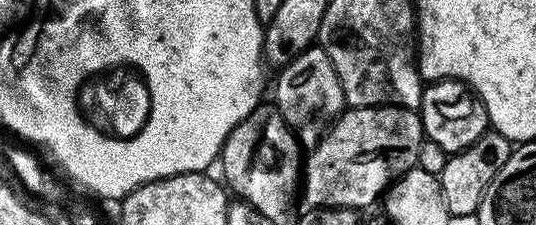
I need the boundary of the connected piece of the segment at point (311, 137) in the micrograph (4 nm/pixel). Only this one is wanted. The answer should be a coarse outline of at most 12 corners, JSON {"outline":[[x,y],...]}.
{"outline":[[317,45],[277,75],[273,105],[303,148],[346,107]]}

